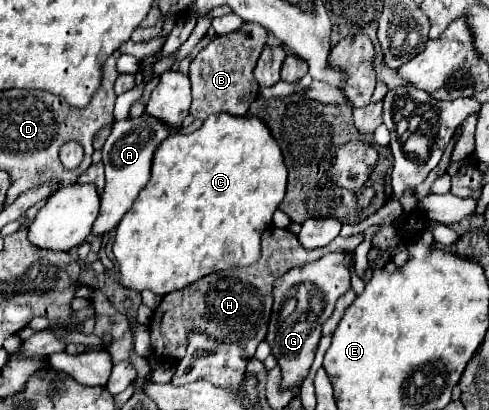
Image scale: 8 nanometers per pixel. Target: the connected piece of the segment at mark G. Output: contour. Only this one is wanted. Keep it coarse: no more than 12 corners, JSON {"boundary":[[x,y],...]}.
{"boundary":[[352,253],[276,281],[268,343],[302,383],[320,327],[350,289]]}

